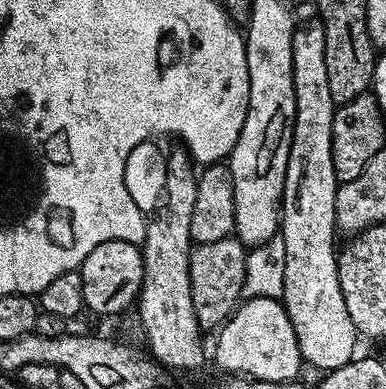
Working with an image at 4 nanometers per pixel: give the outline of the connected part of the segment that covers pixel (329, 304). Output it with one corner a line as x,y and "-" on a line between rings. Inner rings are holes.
312,20
313,22
305,22
296,27
291,40
291,60
293,61
293,83
295,84
295,120
293,121
293,143
291,144
291,152
287,156
287,176
285,177
285,187
283,188
283,196
281,197
281,220
279,223
279,236
283,240
283,244
287,248
287,268
283,272
283,292
280,300
285,305
287,316
290,317
291,325
295,330
295,337
298,340
299,352
302,359
306,363
309,362
315,369
320,372
328,372
335,368
343,368
343,364
353,361
357,342
359,343
359,335
355,324
351,320
351,315
347,312
347,304
343,304
343,292
339,284
339,276
337,275
337,256
339,253
338,243
333,243
333,234
338,233
337,217
335,216
335,200
337,199
337,187
339,185
335,176
335,164
331,160
331,132
333,131
333,111
335,103
331,96
331,88
327,85
327,36
325,29
320,20

